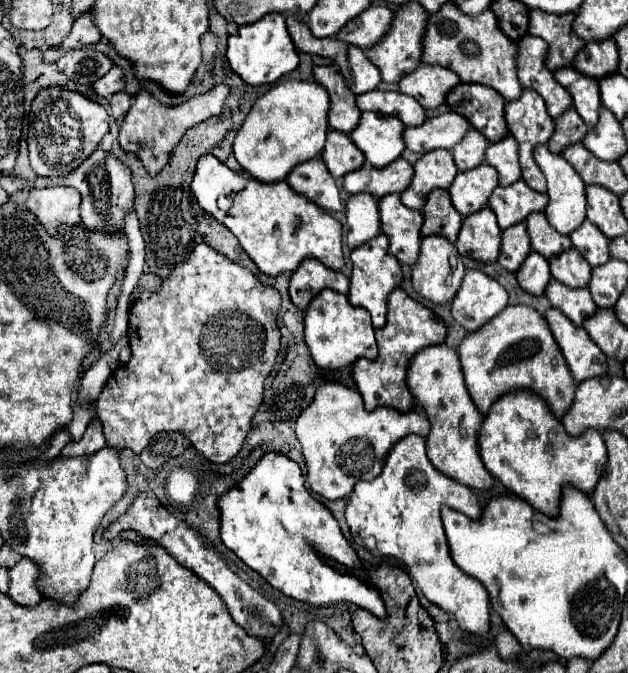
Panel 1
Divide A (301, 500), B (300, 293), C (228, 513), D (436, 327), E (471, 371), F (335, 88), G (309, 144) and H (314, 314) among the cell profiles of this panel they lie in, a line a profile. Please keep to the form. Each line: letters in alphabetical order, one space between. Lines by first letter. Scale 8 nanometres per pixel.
A C
B
D
E
F
G
H

